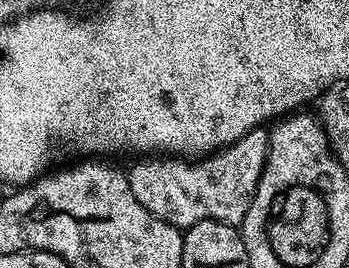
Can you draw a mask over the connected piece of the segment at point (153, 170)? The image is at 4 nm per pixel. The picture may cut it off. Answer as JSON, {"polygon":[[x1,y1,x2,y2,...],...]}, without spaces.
{"polygon":[[256,129,231,148,223,149,199,162,168,158,166,162,138,164,127,173,128,188,150,214,174,228,187,230,203,220,243,225,246,210,256,193,268,162,269,133]]}

